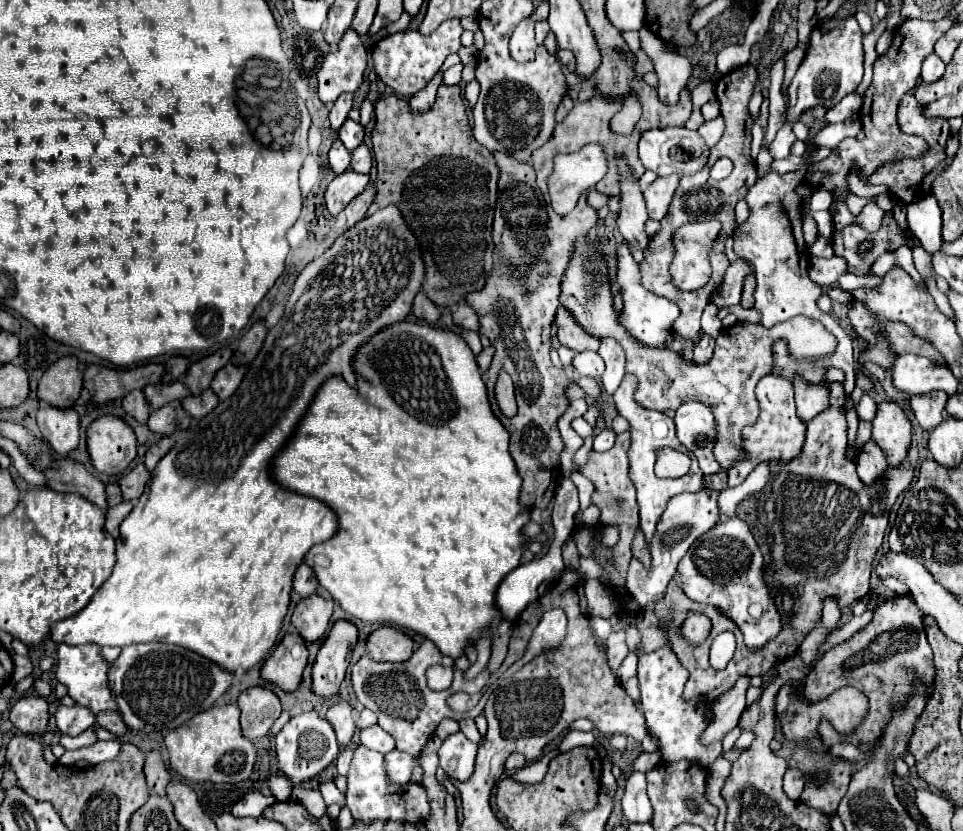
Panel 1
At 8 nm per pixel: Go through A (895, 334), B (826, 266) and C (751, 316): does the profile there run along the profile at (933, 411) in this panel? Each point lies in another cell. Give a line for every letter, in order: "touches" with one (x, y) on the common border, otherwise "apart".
A: apart
B: apart
C: apart

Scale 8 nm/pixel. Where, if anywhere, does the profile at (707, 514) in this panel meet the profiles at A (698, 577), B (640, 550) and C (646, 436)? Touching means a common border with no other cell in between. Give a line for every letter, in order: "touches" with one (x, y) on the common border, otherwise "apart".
A: touches (693, 544)
B: touches (650, 559)
C: touches (666, 507)

